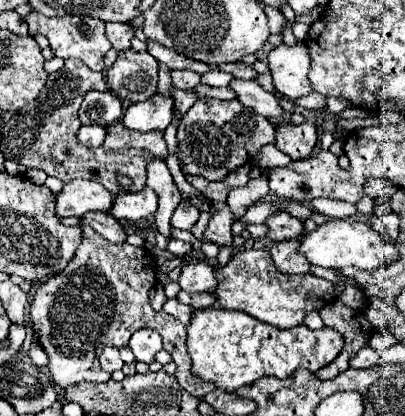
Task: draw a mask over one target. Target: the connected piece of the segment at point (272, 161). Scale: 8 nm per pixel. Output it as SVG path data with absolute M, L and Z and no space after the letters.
M267 144L260 150L260 154L256 156L257 165L261 169L284 167L292 160L291 158L278 150L275 144Z

